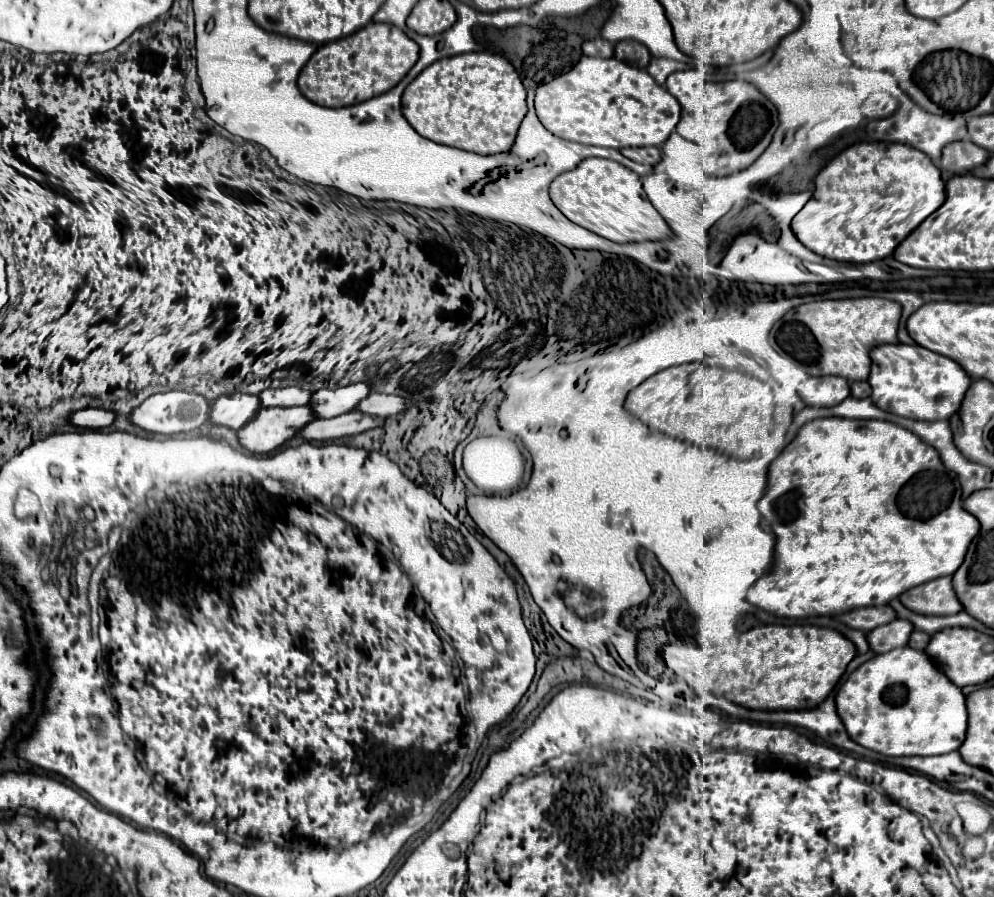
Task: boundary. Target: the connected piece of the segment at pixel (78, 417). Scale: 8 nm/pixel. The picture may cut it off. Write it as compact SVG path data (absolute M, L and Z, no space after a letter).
M81 409L69 415L69 423L83 429L101 429L111 425L115 419L115 413L103 411L103 409Z

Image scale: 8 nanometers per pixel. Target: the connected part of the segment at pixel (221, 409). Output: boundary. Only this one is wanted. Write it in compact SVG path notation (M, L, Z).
M245 393L221 395L211 401L207 421L211 425L239 429L239 425L245 425L259 411L259 407L261 405L255 395L245 395Z

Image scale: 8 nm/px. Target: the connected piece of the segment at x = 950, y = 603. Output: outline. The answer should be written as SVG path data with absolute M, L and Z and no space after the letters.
M941 577L909 589L899 597L899 601L913 613L921 615L949 615L951 611L959 613L959 599L955 597L951 577Z

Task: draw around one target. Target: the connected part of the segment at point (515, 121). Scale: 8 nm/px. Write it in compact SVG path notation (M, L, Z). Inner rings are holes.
M497 53L445 57L419 73L405 89L401 111L423 137L449 147L493 155L509 151L527 113L525 87L513 65Z

